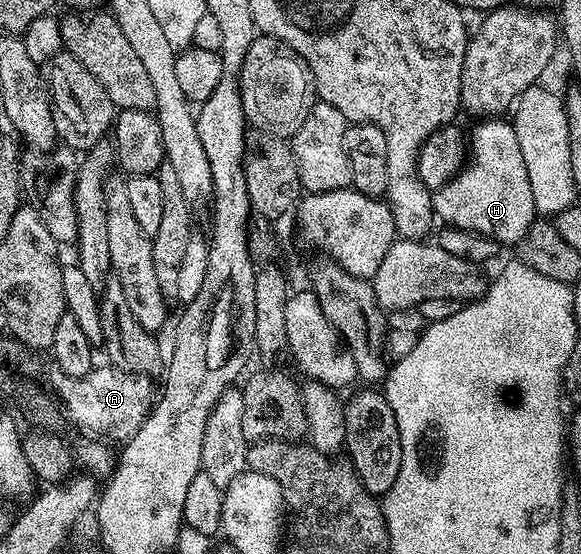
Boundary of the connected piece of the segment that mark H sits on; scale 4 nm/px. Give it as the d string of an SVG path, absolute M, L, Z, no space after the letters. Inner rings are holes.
M487 117L477 123L479 124L472 129L471 135L469 131L469 158L444 187L434 192L433 211L438 218L440 215L444 219L444 224L481 233L497 240L500 245L515 245L537 218L529 175L525 171L524 158L521 157L521 148L517 143L517 133L514 132L512 124L503 117Z

